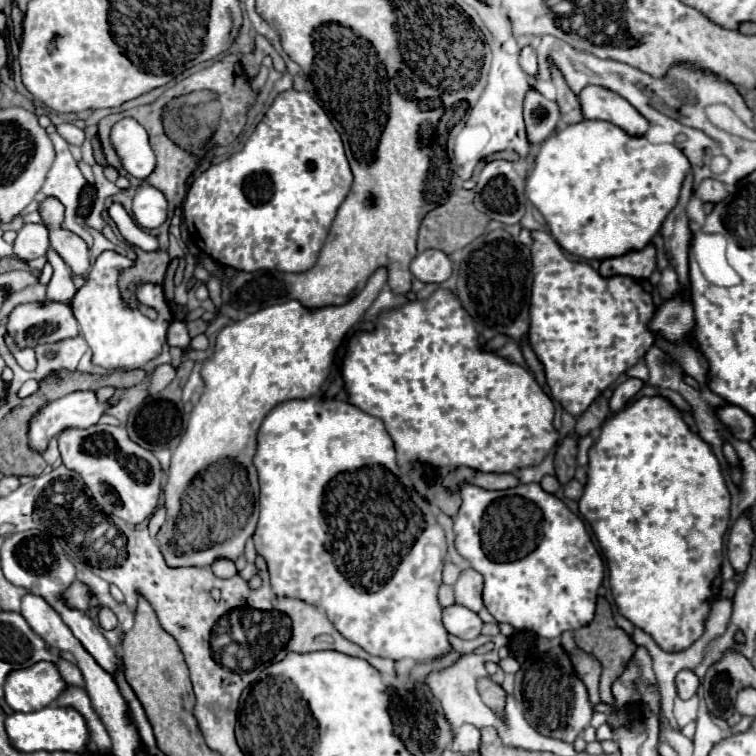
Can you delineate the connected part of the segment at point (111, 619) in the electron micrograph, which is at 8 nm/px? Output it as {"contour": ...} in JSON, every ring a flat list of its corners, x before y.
{"contour":[[101,608,99,610,99,624,101,624,103,630,113,630,113,628,119,626,117,616,111,610,107,610,107,608]]}

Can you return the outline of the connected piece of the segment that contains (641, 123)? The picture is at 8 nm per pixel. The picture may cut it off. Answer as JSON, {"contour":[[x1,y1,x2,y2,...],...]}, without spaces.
{"contour":[[585,86,579,92,579,102,583,116,589,120,607,120,635,136,649,128,649,122,625,98,603,86]]}

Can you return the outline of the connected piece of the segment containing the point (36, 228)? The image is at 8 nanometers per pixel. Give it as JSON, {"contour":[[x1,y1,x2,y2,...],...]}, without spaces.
{"contour":[[43,222,25,224,17,234,13,250,15,250,17,258,21,258,25,262,39,258,39,256,45,256,45,252,49,250,49,230,47,230,47,226]]}

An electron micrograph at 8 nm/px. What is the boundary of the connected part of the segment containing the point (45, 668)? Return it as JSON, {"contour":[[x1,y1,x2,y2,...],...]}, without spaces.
{"contour":[[37,662,31,668,15,670,5,682,5,702,15,712,35,712,51,702,67,688,65,680,51,662]]}

